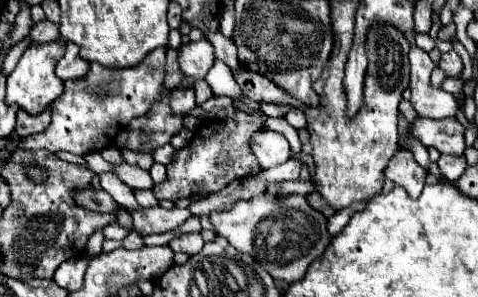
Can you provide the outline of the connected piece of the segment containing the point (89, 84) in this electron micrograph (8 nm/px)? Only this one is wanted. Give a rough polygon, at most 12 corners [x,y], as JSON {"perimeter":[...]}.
{"perimeter":[[166,48],[66,80],[42,134],[18,150],[78,156],[158,100]]}

